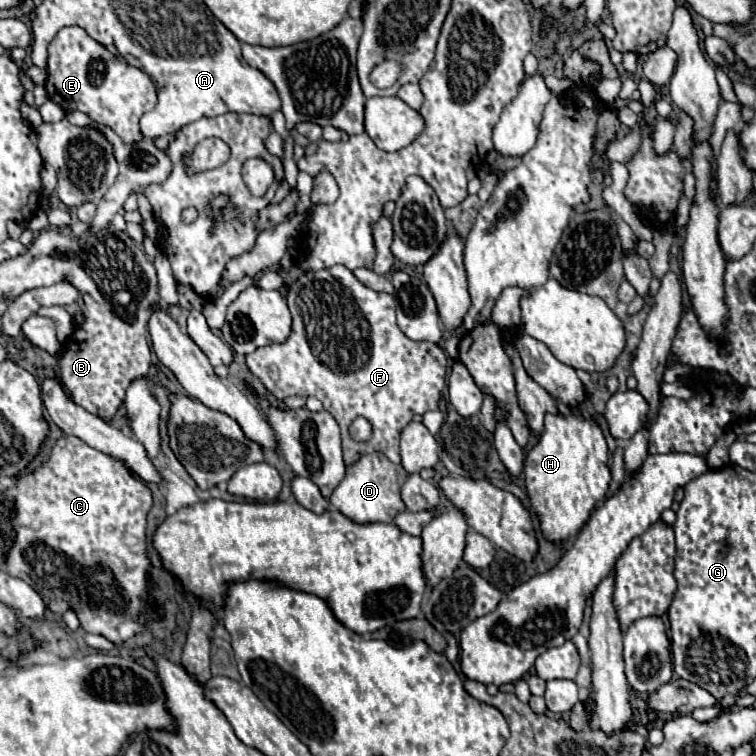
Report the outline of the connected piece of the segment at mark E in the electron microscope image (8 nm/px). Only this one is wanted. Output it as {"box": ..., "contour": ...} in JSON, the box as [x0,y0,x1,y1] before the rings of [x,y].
{"box":[46,28,156,142],"contour":[[[62,28],[48,46],[46,94],[64,110],[80,110],[92,120],[110,126],[124,142],[142,140],[138,120],[156,106],[156,88],[152,80],[138,68],[110,54],[100,42],[90,38],[82,28]]]}

